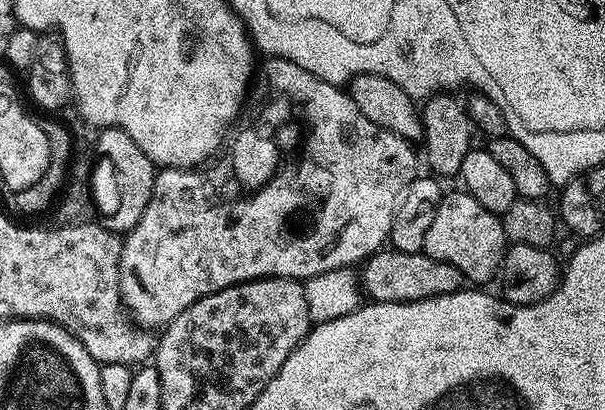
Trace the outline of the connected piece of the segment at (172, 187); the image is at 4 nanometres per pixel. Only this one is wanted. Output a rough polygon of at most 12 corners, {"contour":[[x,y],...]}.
{"contour":[[262,65],[311,124],[247,204],[156,171],[119,292],[166,326],[246,280],[306,282],[388,243],[412,141],[340,85]]}

